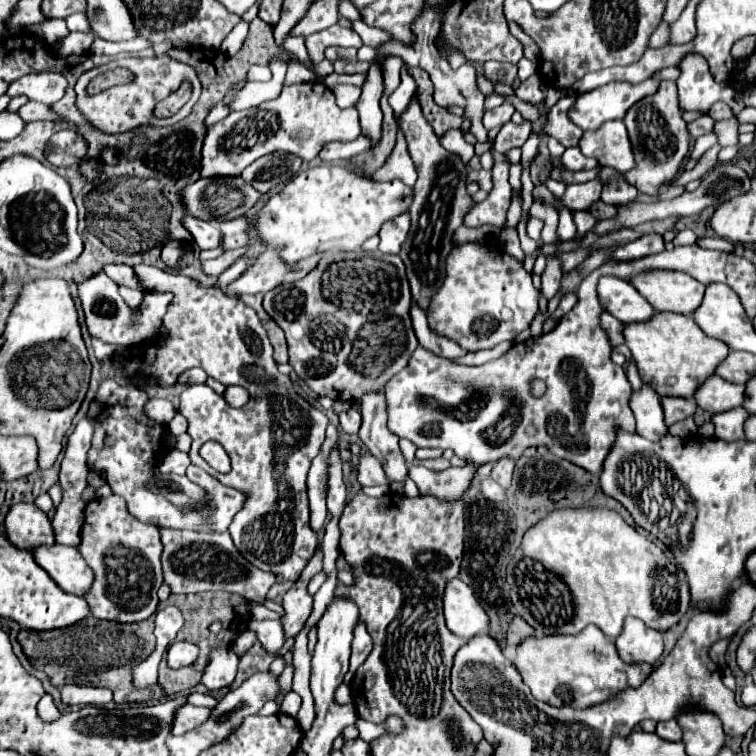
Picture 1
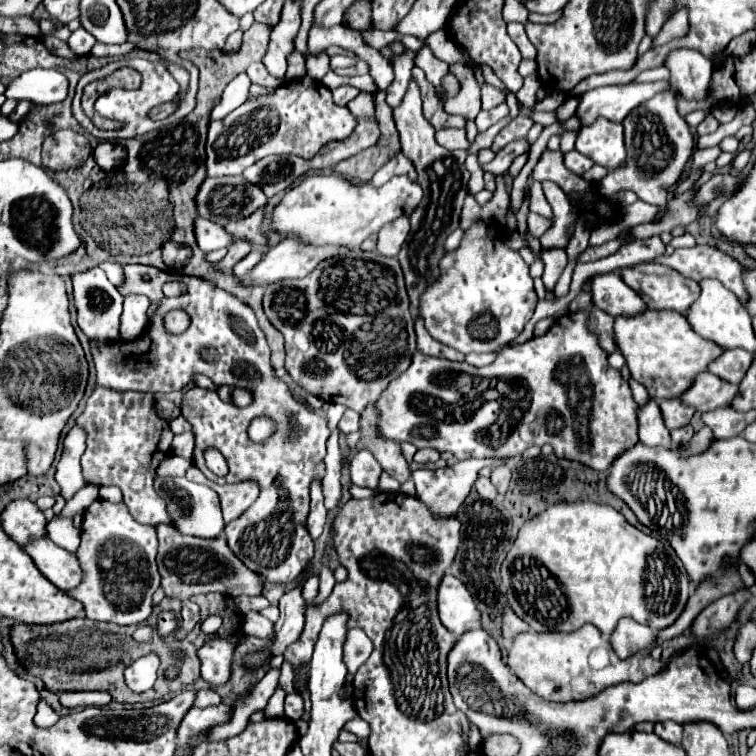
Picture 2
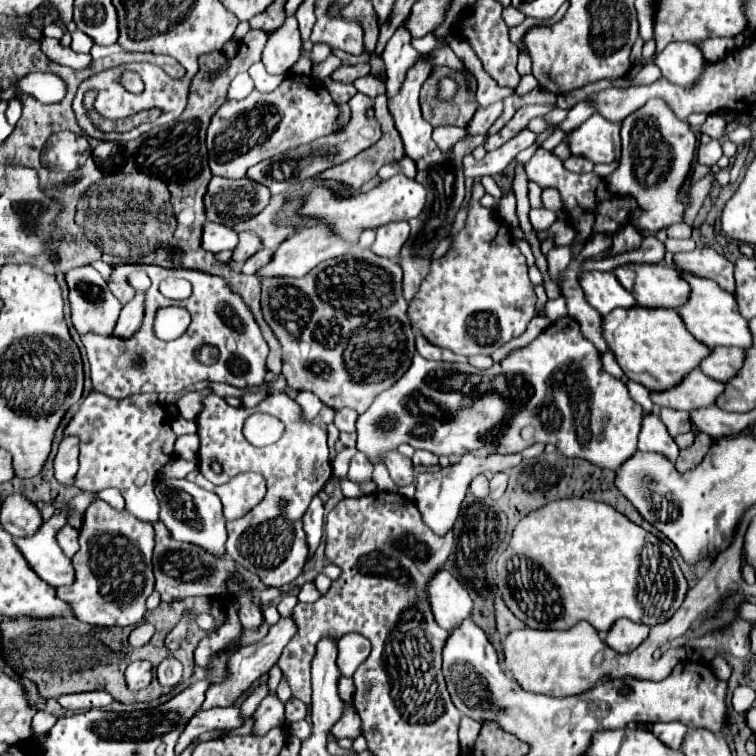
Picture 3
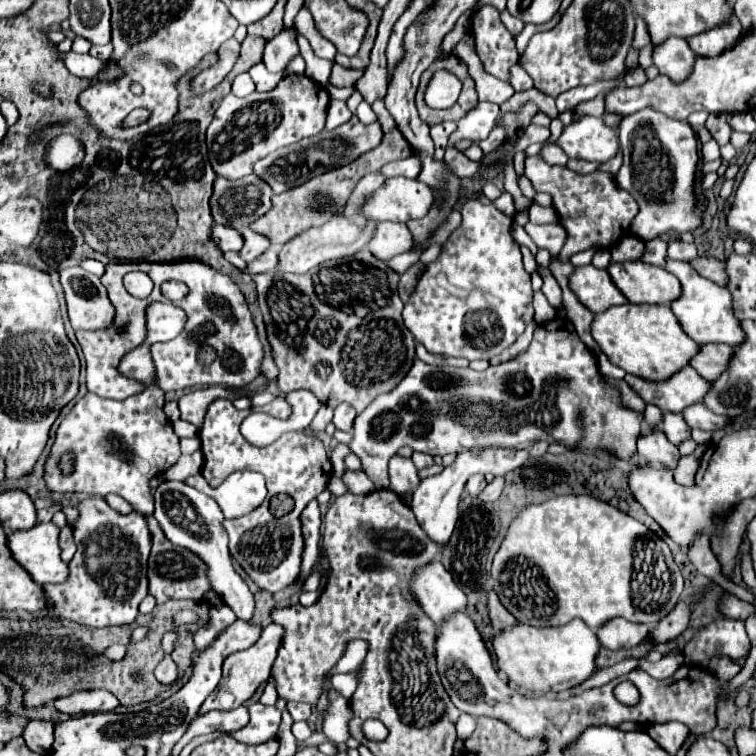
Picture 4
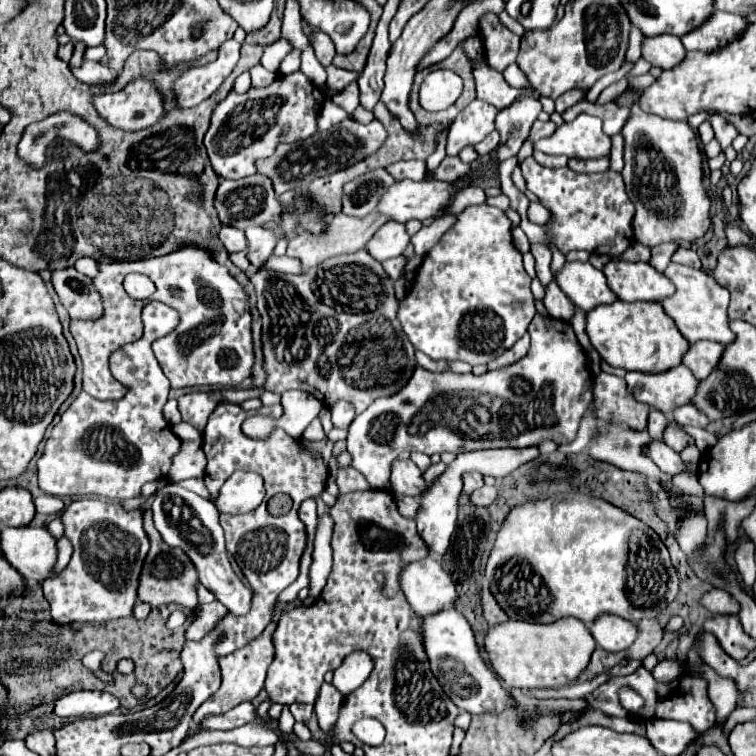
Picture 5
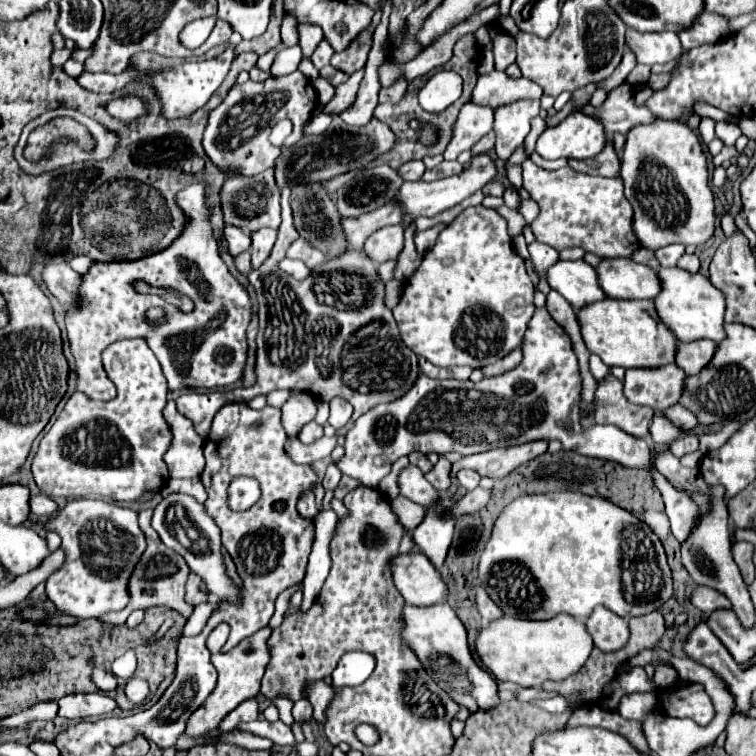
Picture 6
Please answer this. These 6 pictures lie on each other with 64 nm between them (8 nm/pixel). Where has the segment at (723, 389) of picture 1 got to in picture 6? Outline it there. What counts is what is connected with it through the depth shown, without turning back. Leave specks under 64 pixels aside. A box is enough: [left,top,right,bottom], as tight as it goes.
[624,364,686,412]

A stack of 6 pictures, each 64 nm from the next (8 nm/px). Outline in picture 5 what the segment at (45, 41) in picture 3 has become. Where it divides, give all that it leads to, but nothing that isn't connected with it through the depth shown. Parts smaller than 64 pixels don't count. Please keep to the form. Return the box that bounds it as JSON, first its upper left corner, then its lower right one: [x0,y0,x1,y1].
[80,60,112,82]

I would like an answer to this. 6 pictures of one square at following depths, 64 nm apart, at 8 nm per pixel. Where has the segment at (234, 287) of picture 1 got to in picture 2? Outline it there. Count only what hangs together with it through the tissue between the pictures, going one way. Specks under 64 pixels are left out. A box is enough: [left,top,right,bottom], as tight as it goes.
[244,238,336,286]

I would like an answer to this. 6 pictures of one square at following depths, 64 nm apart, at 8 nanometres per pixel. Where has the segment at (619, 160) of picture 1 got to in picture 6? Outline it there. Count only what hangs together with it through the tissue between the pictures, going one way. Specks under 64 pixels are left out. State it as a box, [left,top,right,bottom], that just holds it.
[536,112,606,158]

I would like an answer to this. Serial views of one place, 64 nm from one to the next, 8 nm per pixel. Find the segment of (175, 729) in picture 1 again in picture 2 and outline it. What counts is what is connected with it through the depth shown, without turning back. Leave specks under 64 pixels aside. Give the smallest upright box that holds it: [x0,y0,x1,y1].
[176,704,230,746]

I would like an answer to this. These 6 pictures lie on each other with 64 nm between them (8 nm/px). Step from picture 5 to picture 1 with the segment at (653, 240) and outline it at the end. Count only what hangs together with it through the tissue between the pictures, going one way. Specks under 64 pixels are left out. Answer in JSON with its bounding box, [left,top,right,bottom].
[624,80,690,194]

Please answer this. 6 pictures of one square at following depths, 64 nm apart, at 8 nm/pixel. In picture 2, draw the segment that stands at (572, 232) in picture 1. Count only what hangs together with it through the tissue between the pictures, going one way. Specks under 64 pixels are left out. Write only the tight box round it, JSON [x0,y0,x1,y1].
[540,180,576,248]

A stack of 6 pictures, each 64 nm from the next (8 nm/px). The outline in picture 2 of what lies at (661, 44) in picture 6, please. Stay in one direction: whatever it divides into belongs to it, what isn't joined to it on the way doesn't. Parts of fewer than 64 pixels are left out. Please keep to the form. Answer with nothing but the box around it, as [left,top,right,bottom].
[666,50,712,102]

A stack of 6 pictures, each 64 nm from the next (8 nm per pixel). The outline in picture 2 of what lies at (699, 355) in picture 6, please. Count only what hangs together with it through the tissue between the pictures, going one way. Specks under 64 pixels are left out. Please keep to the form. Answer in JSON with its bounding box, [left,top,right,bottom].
[708,348,754,384]

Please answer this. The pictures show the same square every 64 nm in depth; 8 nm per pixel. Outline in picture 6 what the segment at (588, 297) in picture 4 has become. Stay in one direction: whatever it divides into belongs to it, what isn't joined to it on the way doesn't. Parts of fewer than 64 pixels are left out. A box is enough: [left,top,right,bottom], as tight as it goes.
[548,260,608,310]

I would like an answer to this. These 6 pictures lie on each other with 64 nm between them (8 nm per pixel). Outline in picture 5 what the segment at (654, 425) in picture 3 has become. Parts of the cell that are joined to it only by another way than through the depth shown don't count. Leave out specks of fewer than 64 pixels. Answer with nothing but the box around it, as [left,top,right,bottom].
[644,440,684,474]

